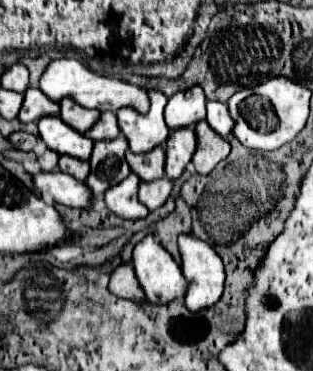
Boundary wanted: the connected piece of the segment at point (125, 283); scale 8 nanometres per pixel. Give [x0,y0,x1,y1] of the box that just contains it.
[108,263,144,301]

